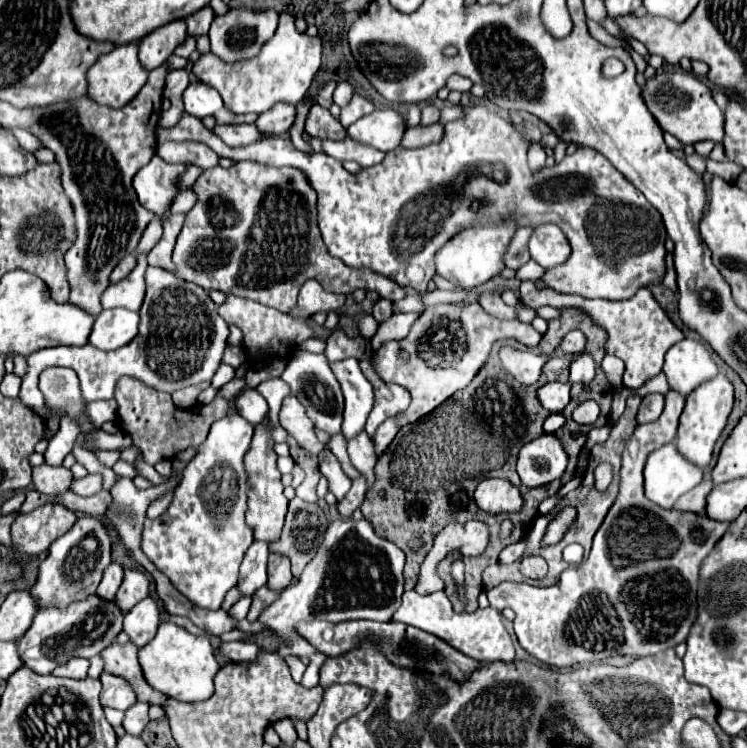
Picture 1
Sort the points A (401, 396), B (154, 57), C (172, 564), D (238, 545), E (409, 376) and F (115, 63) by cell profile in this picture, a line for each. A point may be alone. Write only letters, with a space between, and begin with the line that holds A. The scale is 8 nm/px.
A
B
C D
E
F

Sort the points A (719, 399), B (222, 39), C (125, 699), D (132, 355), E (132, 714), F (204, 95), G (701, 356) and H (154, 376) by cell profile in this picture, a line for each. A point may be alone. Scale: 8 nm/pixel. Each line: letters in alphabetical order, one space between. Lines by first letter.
A
B
C
D H
E
F
G

